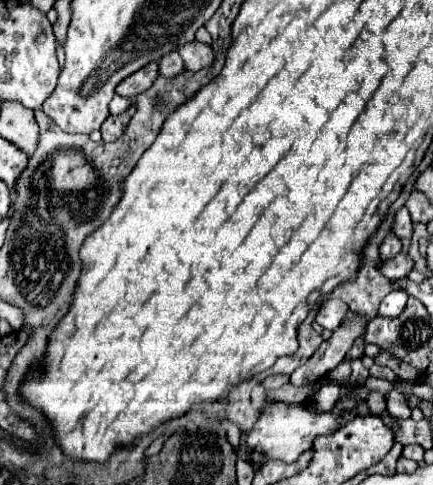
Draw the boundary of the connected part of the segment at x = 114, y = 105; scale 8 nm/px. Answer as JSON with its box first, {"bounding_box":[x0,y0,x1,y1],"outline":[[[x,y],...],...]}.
{"bounding_box":[108,94,132,116],"outline":[[[116,94],[116,96],[110,100],[108,110],[110,110],[110,114],[112,114],[112,116],[118,116],[118,114],[122,114],[130,104],[132,104],[132,100],[122,98],[122,96],[118,96],[118,94]]]}

